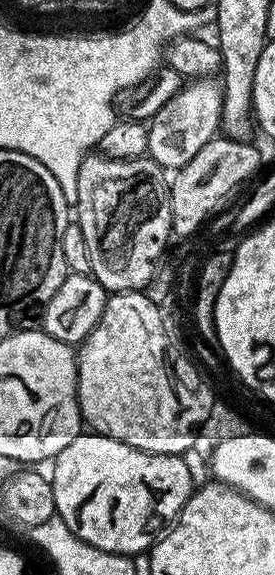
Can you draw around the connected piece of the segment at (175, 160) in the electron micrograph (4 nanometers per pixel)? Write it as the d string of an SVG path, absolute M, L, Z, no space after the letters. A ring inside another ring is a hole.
M211 77L189 81L174 96L174 100L166 100L164 107L147 123L148 152L147 157L164 167L165 171L181 170L210 139L217 137L220 130L220 117L224 92L219 81Z

